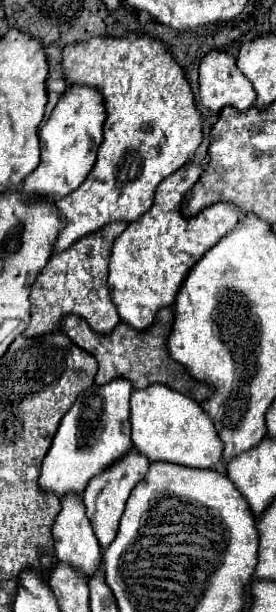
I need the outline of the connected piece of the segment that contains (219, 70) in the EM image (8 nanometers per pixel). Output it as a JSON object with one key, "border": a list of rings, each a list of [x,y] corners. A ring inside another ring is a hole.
{"border":[[[212,51],[200,63],[200,103],[210,111],[234,107],[244,113],[254,105],[256,93],[252,83],[236,67],[232,55]]]}

